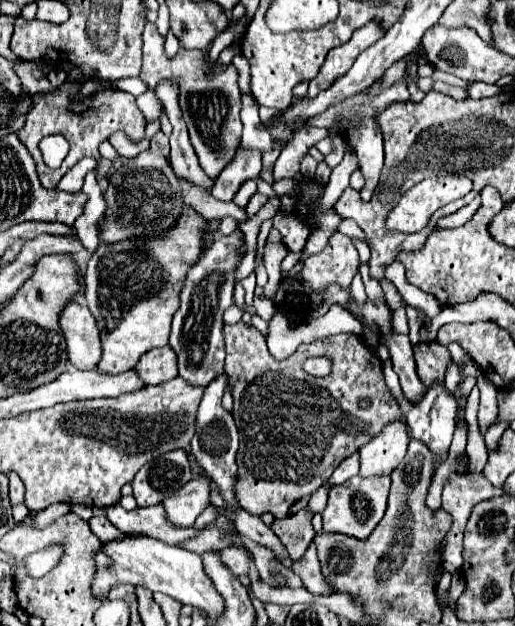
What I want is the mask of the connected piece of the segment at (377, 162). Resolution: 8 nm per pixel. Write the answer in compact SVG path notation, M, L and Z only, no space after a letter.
M397 80L395 84L381 88L377 94L369 94L369 90L355 94L351 98L345 98L343 102L329 106L323 114L317 114L315 118L309 118L311 126L321 126L321 128L333 128L333 126L341 126L339 130L343 134L347 134L347 142L351 146L351 150L357 154L358 167L363 176L365 176L365 188L361 190L361 198L369 201L375 192L375 186L379 182L381 170L384 164L384 143L383 134L379 130L379 122L377 116L387 110L387 106L395 104L395 102L409 102L409 90L405 86L405 80Z

